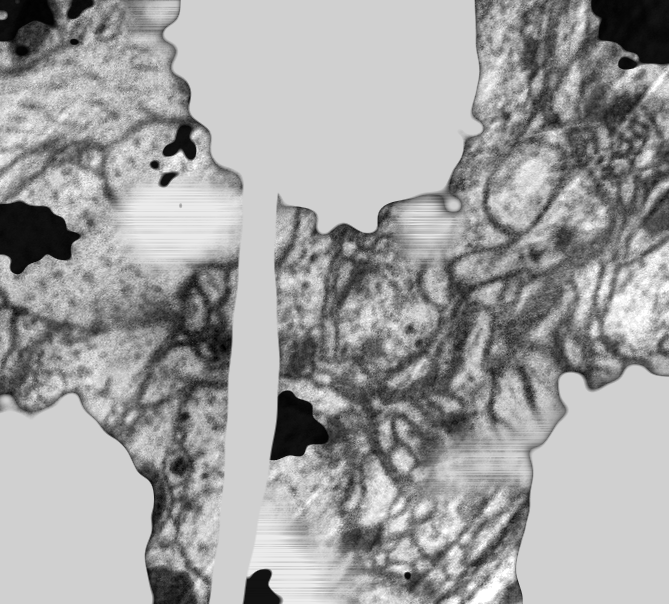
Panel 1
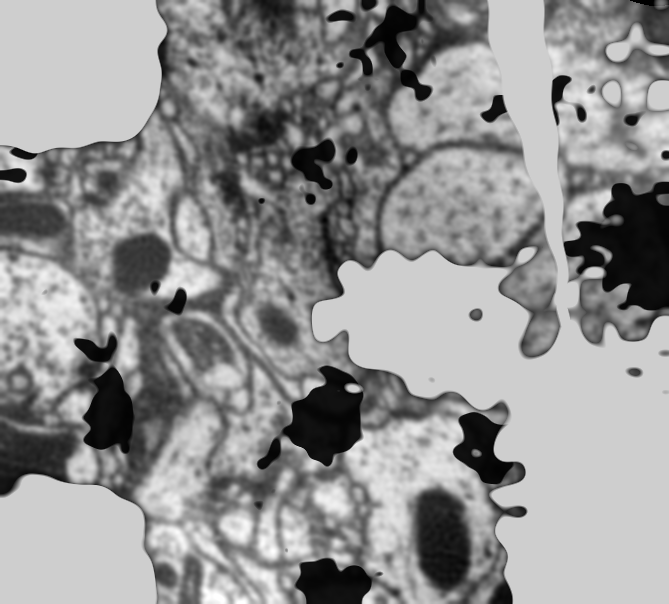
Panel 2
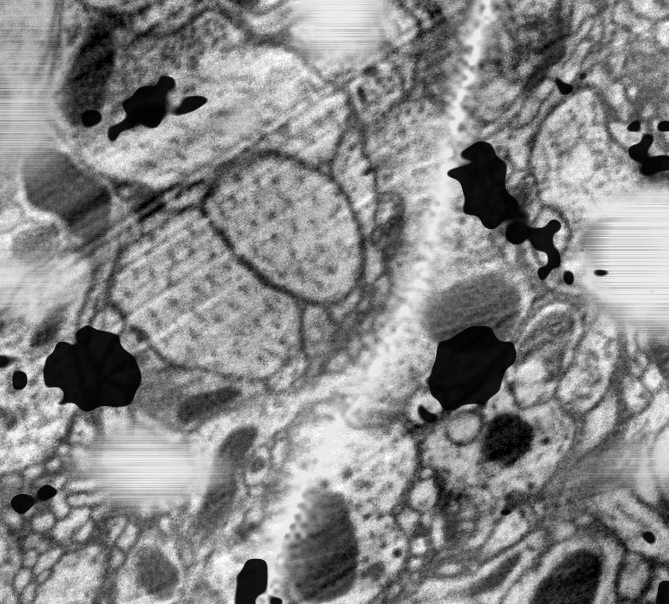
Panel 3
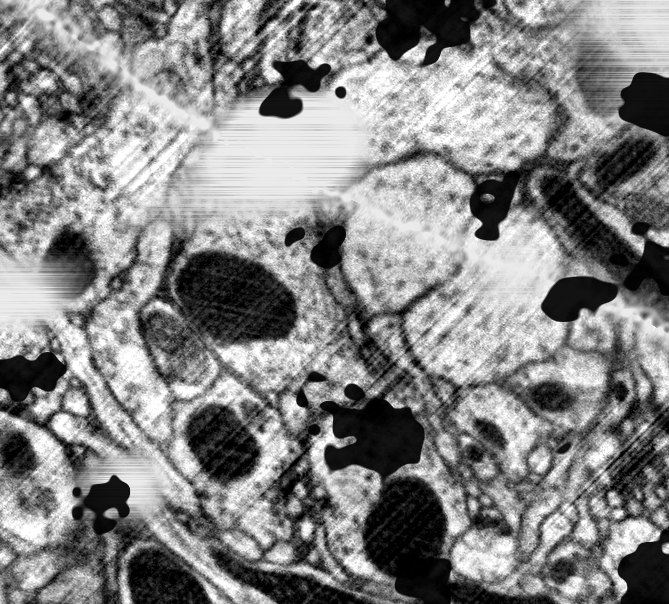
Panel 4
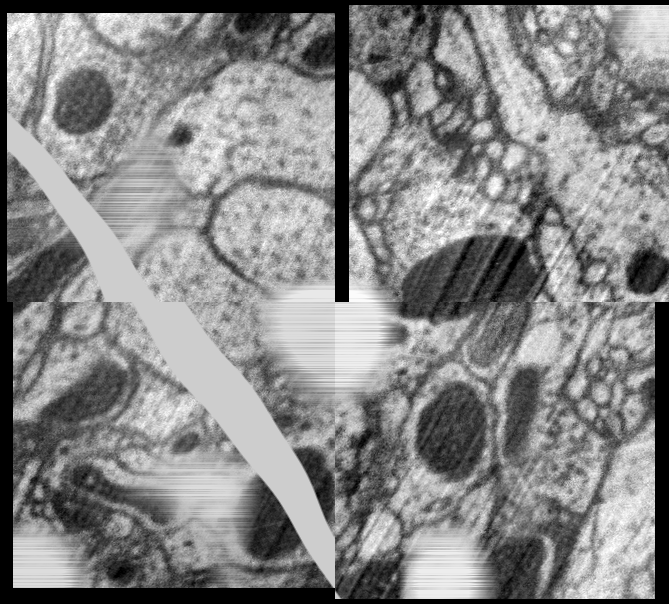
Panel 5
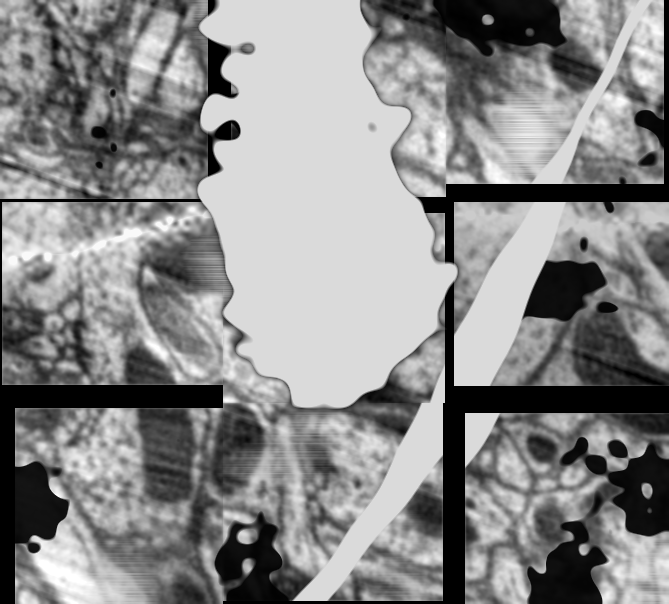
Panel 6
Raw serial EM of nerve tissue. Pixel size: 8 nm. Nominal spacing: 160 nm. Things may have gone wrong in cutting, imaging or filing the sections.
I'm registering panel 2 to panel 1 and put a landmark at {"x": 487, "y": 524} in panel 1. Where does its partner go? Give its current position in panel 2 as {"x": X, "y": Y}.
{"x": 232, "y": 535}

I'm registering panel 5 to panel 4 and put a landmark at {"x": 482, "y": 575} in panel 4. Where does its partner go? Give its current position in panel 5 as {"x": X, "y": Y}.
{"x": 191, "y": 566}

